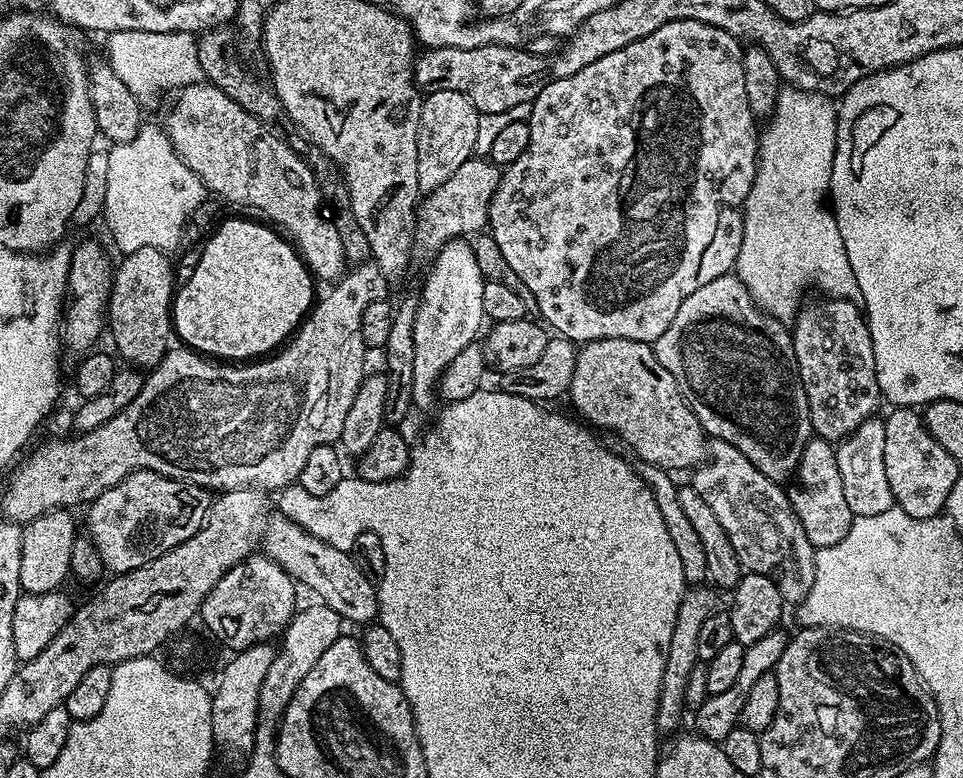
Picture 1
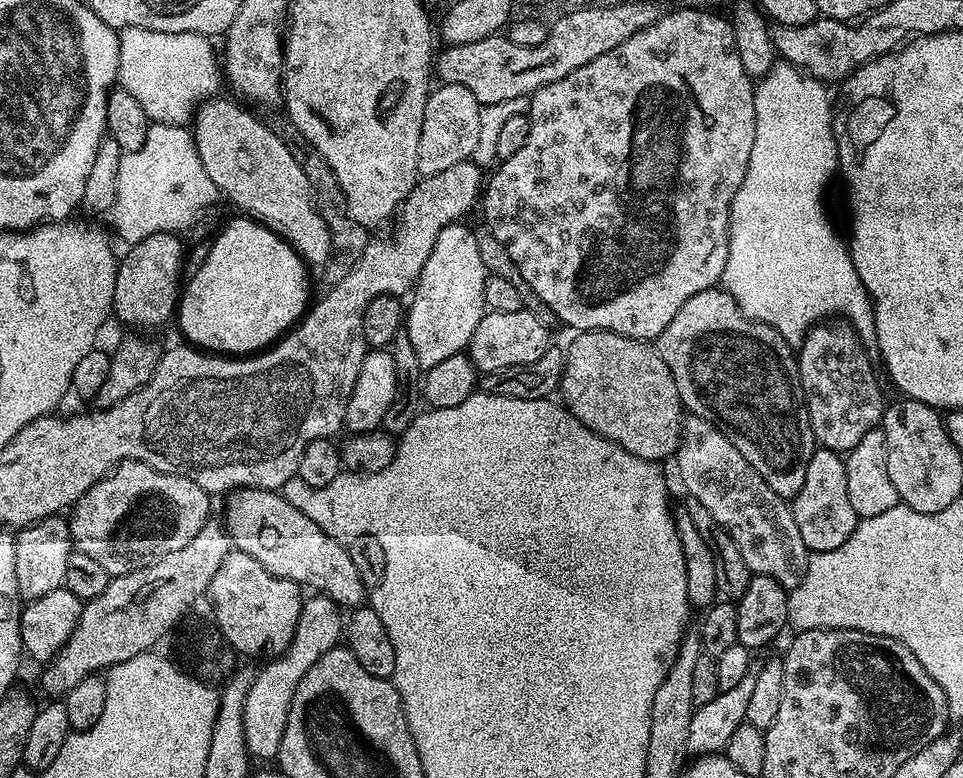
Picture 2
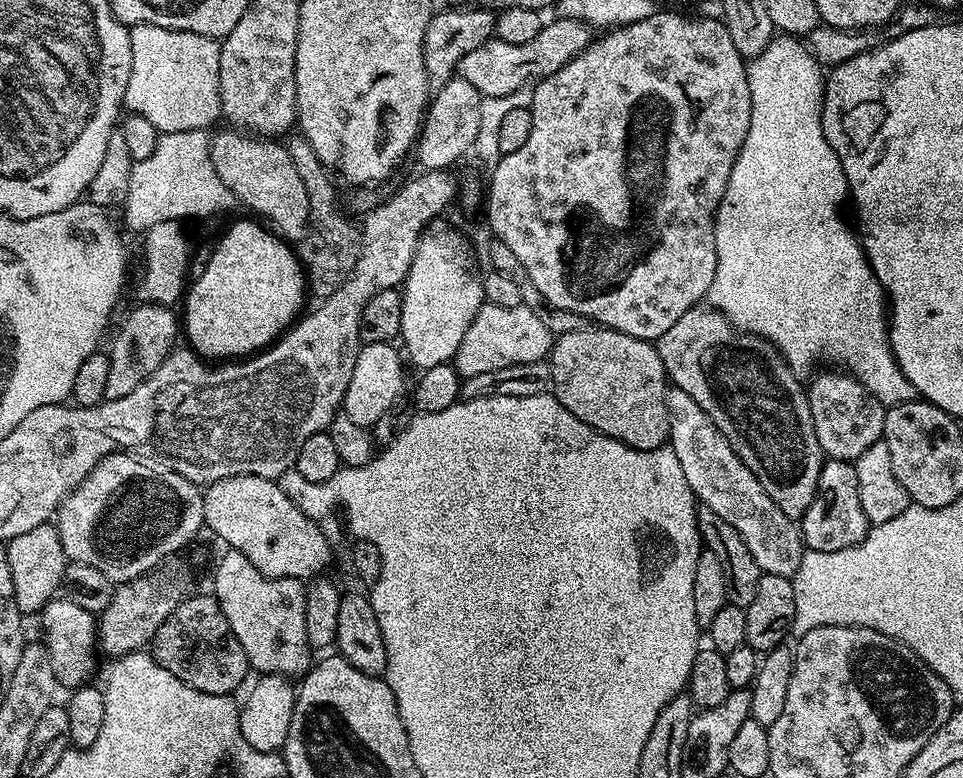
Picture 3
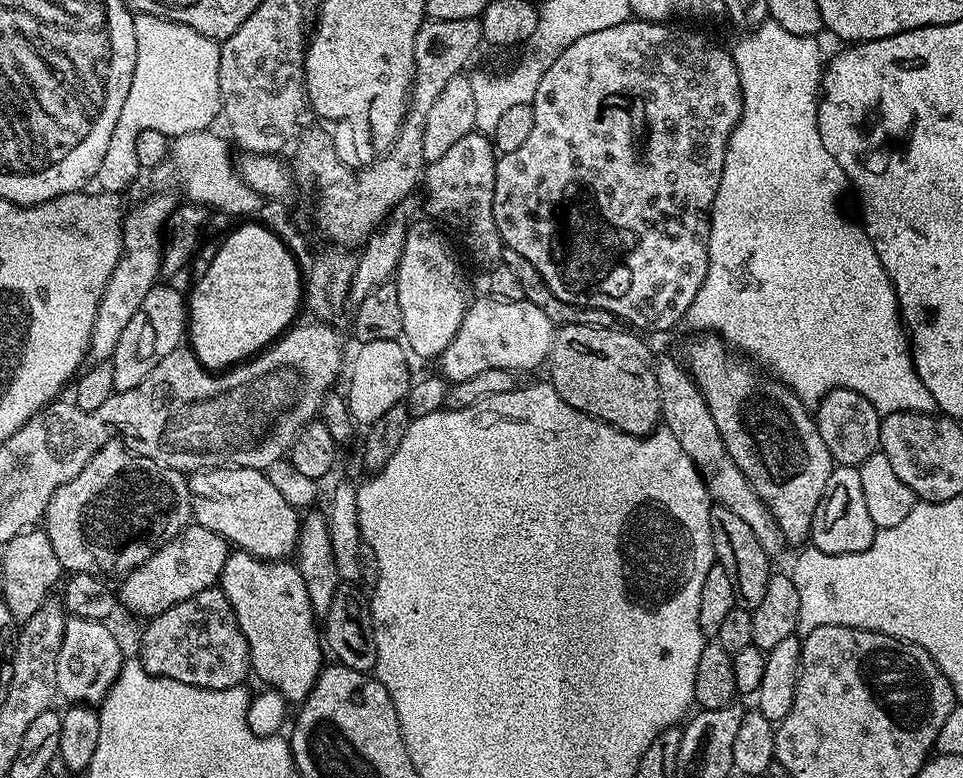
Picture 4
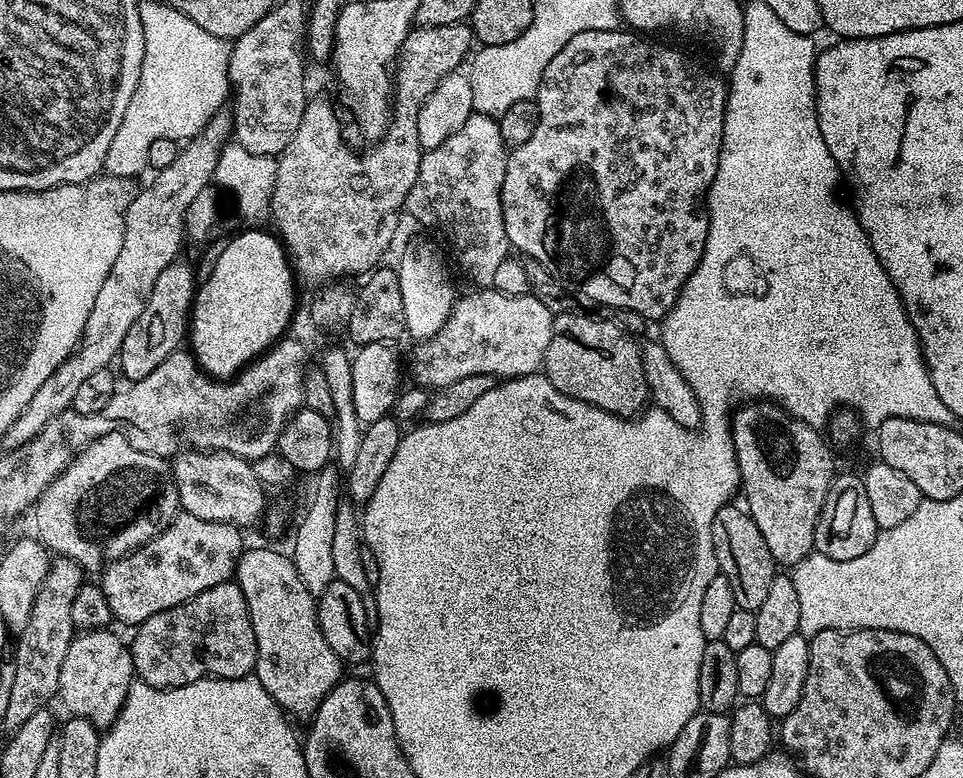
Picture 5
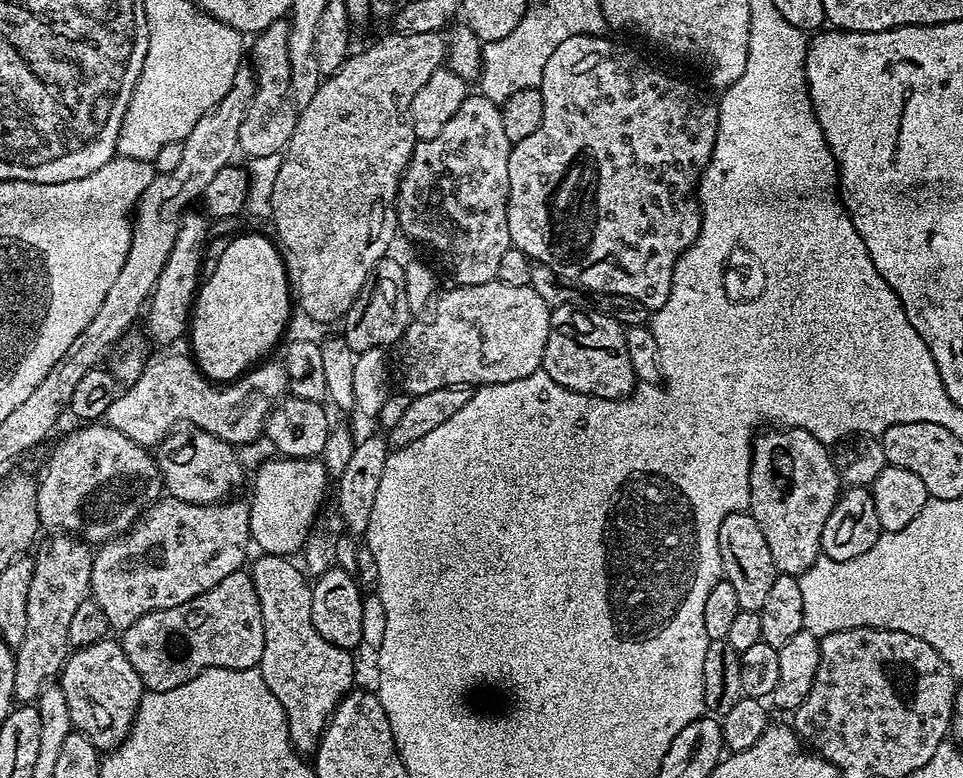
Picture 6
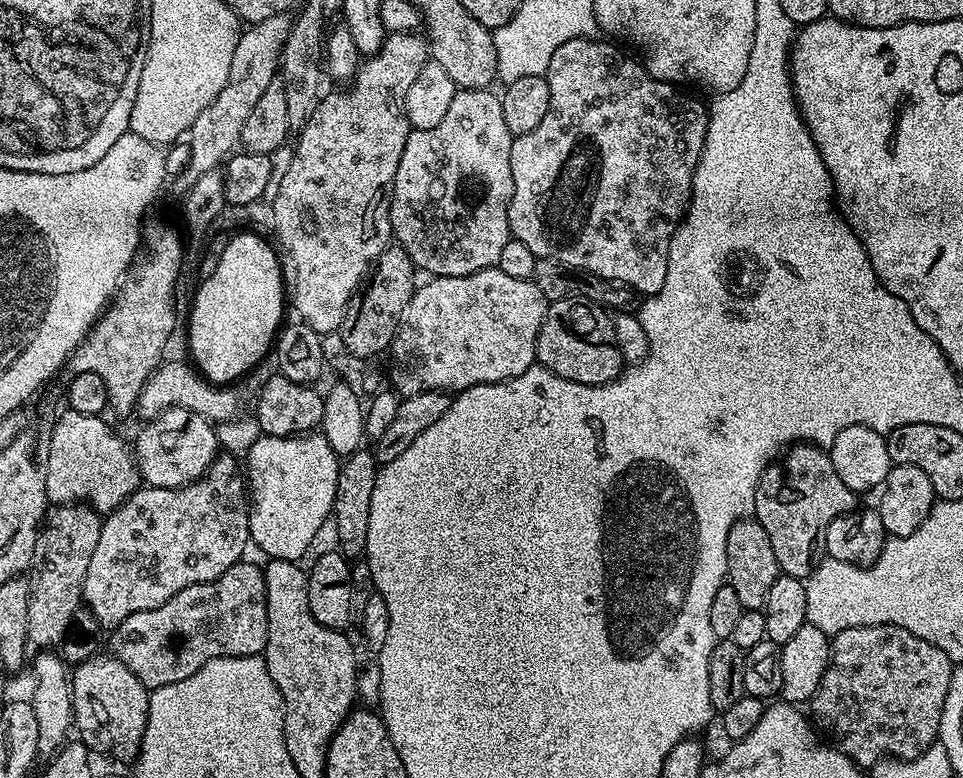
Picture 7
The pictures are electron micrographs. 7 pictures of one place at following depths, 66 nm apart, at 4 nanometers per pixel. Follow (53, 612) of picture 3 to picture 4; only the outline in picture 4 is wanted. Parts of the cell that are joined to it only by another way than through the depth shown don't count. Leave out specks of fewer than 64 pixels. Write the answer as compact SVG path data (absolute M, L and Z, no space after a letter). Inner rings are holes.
M68 616L64 621L62 650L58 650L58 678L56 691L72 704L99 705L108 696L108 691L116 685L122 670L126 653L120 649L114 633L103 620L87 620Z

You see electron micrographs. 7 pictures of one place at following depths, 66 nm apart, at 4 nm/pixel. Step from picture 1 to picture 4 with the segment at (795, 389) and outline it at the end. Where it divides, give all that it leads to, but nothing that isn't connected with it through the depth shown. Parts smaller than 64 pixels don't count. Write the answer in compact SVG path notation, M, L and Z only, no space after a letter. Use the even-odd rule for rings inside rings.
M693 336L696 337L689 342L682 360L706 398L706 406L710 406L710 415L714 417L714 426L718 426L728 457L746 474L754 494L774 514L774 522L778 522L785 541L789 545L803 545L811 537L814 514L834 467L813 413L792 389L757 370L751 359L737 354L721 337Z

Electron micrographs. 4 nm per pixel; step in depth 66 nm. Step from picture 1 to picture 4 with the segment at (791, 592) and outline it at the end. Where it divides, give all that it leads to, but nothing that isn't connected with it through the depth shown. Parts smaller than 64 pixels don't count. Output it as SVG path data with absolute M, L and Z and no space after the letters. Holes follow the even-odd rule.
M670 356L655 357L656 378L658 380L658 398L660 399L660 418L663 427L678 438L678 446L686 450L686 454L696 464L696 469L704 477L704 484L708 487L708 495L719 507L738 514L750 530L754 530L754 538L770 554L776 554L786 548L786 541L782 530L778 530L778 522L774 522L774 514L754 494L746 474L738 470L735 462L728 457L724 449L722 438L718 434L718 426L714 426L714 417L710 415L710 406L706 406L706 398L700 393L700 387L692 379L688 370Z

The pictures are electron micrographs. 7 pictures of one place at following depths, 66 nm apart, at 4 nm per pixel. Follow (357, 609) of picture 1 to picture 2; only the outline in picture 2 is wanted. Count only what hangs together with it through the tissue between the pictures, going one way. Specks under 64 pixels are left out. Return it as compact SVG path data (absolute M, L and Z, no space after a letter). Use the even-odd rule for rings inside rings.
M238 488L227 500L222 523L235 551L250 554L258 566L278 578L286 578L300 585L301 589L329 596L341 609L351 610L365 603L366 589L347 547L341 541L330 538L321 525L310 522L302 510L290 506L279 491Z

